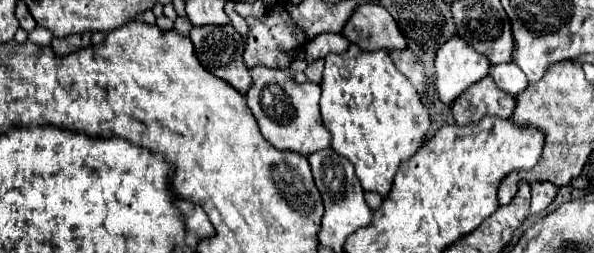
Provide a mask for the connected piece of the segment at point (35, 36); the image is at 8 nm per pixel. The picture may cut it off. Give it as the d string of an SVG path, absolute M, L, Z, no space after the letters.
M36 27L34 31L28 33L28 41L36 43L36 45L40 45L40 47L46 47L46 45L50 45L50 41L52 41L52 31L48 31L48 29L44 29L44 27Z

